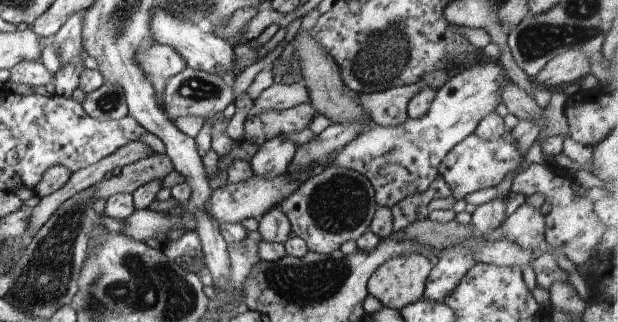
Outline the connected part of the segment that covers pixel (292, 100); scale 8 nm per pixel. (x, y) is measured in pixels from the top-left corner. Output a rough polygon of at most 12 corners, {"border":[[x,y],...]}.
{"border":[[275,82],[254,101],[249,116],[309,102],[303,82]]}

